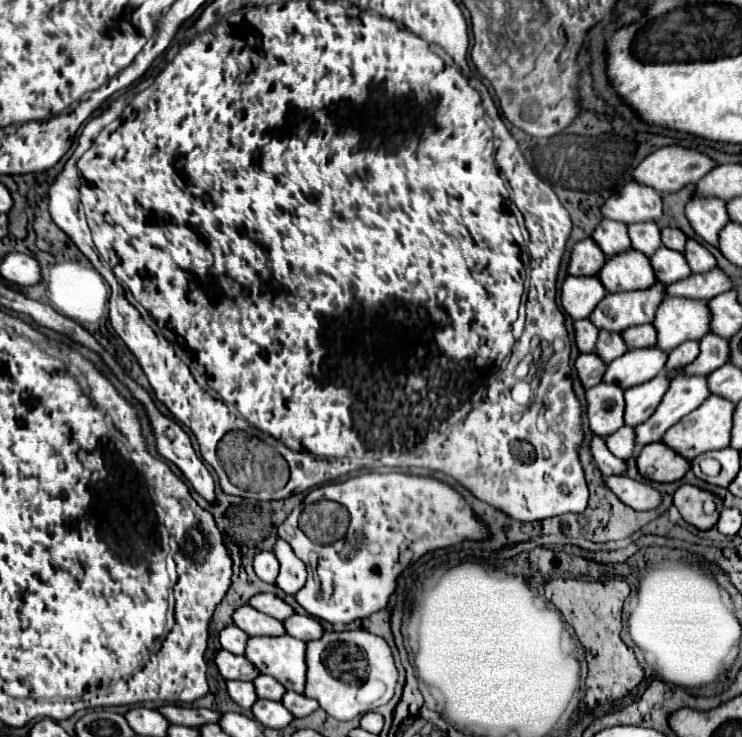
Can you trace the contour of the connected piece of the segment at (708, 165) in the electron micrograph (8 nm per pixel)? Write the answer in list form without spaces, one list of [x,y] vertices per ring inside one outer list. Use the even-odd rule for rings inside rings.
[[[666,146],[642,160],[632,180],[658,190],[660,194],[678,192],[686,184],[696,184],[714,168],[714,162],[698,150],[682,146]]]

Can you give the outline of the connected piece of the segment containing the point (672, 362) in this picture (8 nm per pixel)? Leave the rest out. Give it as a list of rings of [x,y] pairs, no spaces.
[[[690,340],[690,342],[682,342],[676,350],[672,350],[672,352],[668,354],[666,370],[682,368],[682,366],[686,366],[686,364],[694,362],[694,360],[696,360],[696,356],[698,356],[698,352],[700,352],[698,342],[692,342],[692,340]]]

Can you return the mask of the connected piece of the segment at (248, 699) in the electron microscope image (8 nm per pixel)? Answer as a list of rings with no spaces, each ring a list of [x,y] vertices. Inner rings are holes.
[[[238,680],[238,682],[226,682],[226,686],[228,686],[230,698],[232,698],[236,704],[240,704],[242,708],[246,708],[246,710],[250,710],[252,704],[258,700],[252,682],[242,682],[242,680]]]

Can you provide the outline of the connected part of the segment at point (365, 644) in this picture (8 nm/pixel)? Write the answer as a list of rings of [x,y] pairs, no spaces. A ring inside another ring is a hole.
[[[326,630],[322,638],[306,644],[306,696],[318,700],[320,708],[338,720],[352,720],[386,704],[398,680],[390,646],[384,638],[366,630]]]

